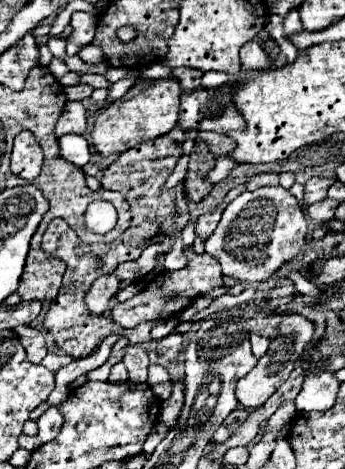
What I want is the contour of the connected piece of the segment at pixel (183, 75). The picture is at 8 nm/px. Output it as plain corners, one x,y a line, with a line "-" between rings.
177,67
177,69
171,71
171,75
173,75
175,79
179,79
179,83
181,83
181,87
183,87
185,91
193,91
193,89
199,87
199,81
201,81
201,75
203,75
203,73
201,73
199,69

